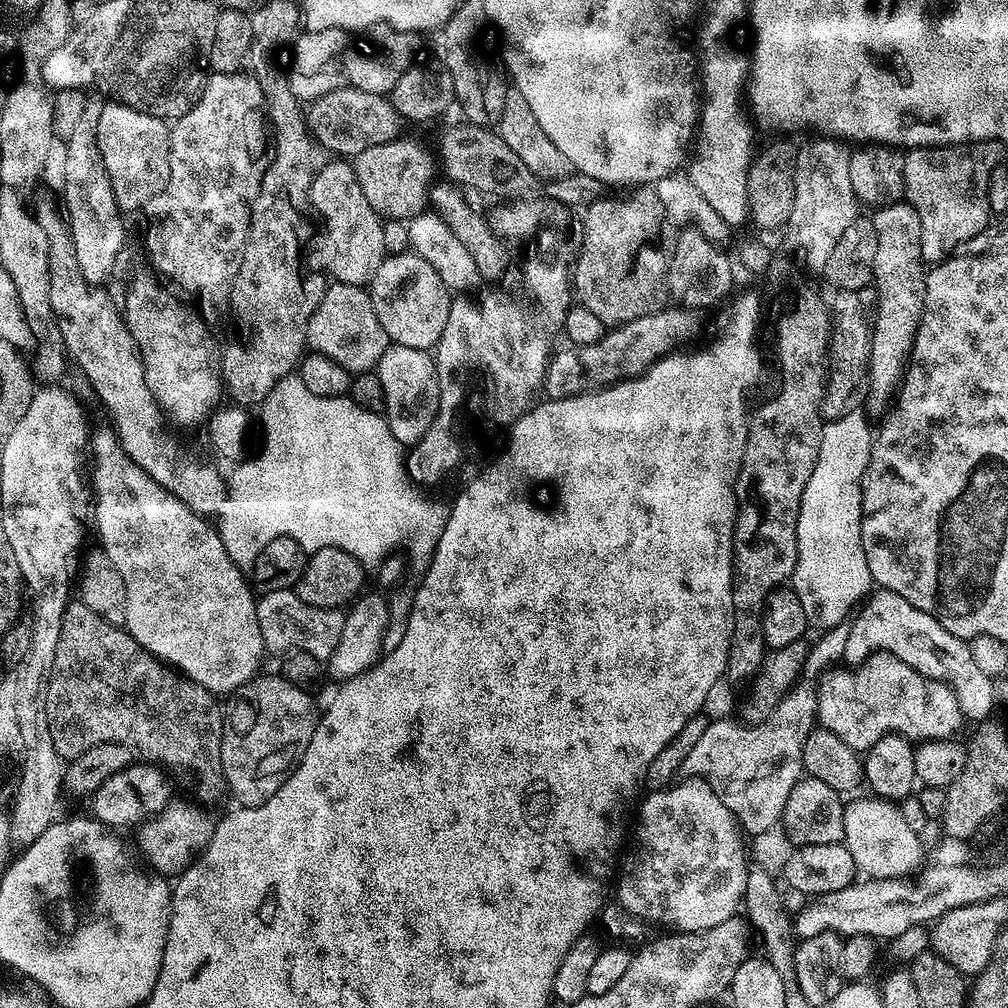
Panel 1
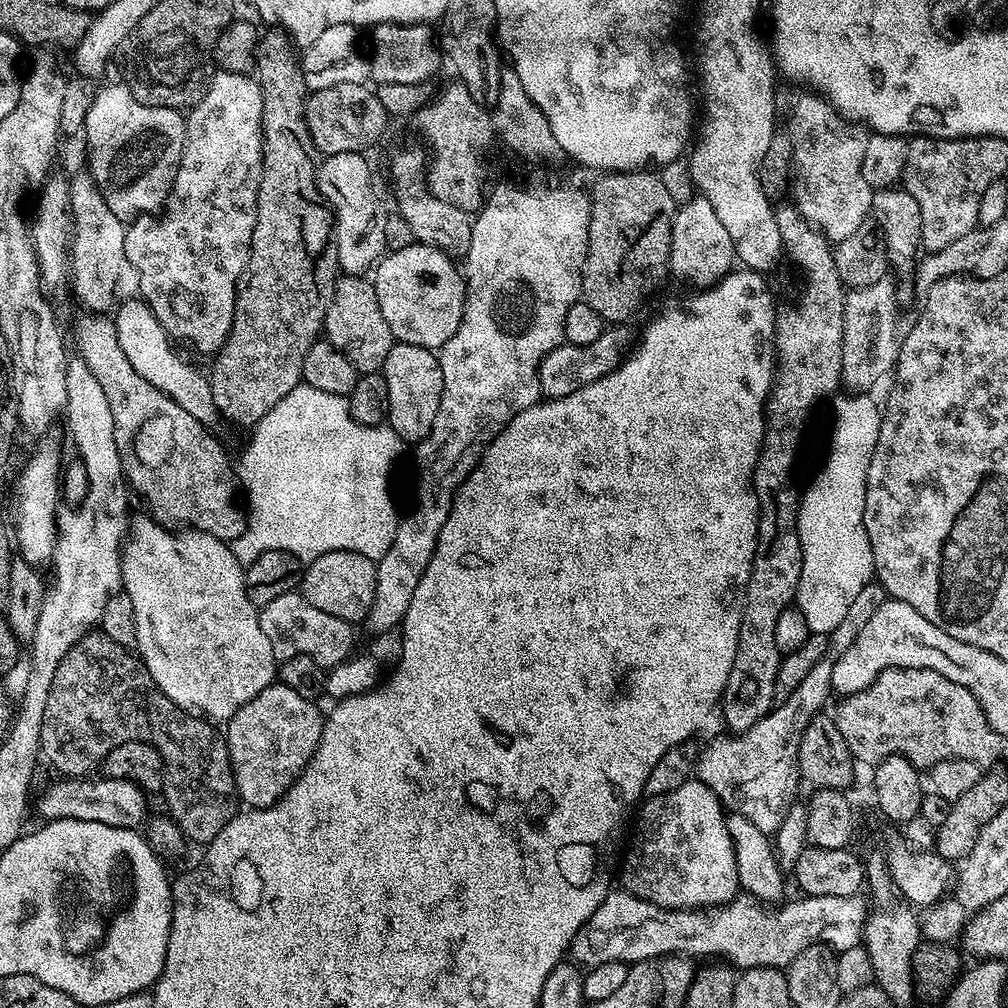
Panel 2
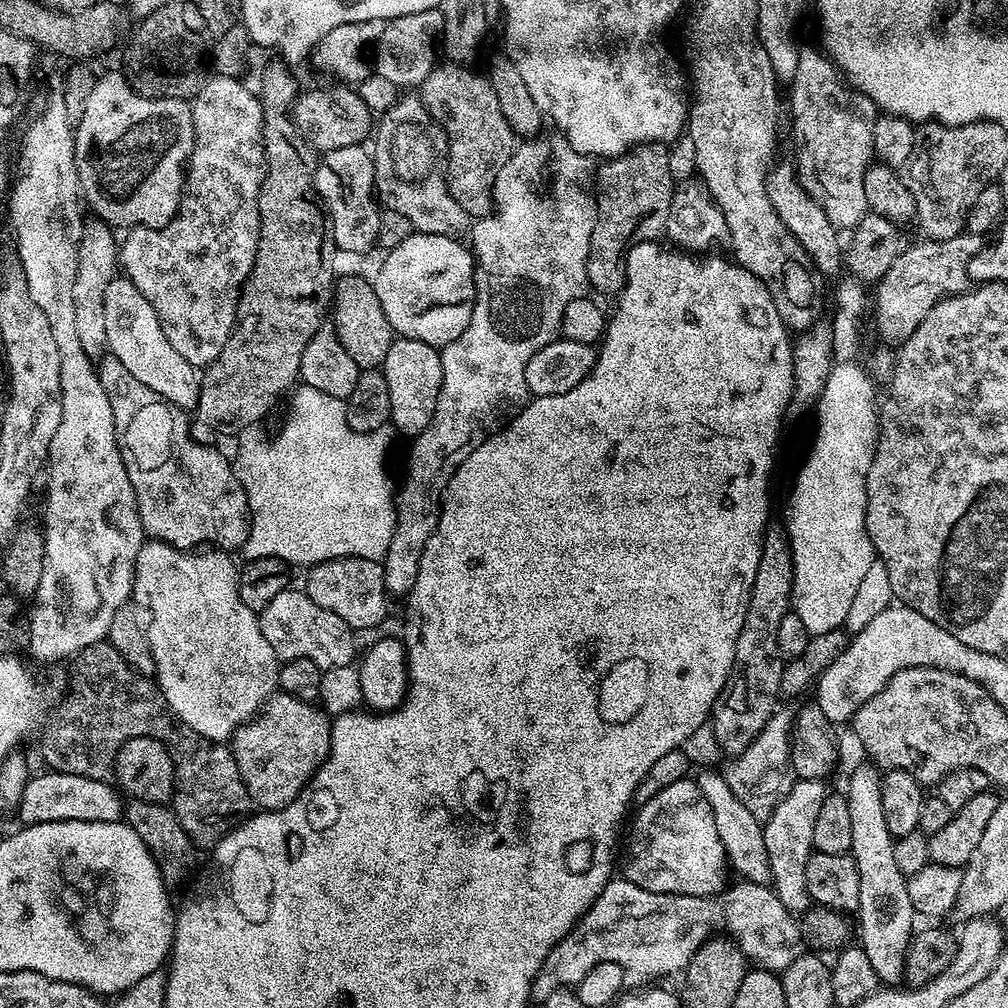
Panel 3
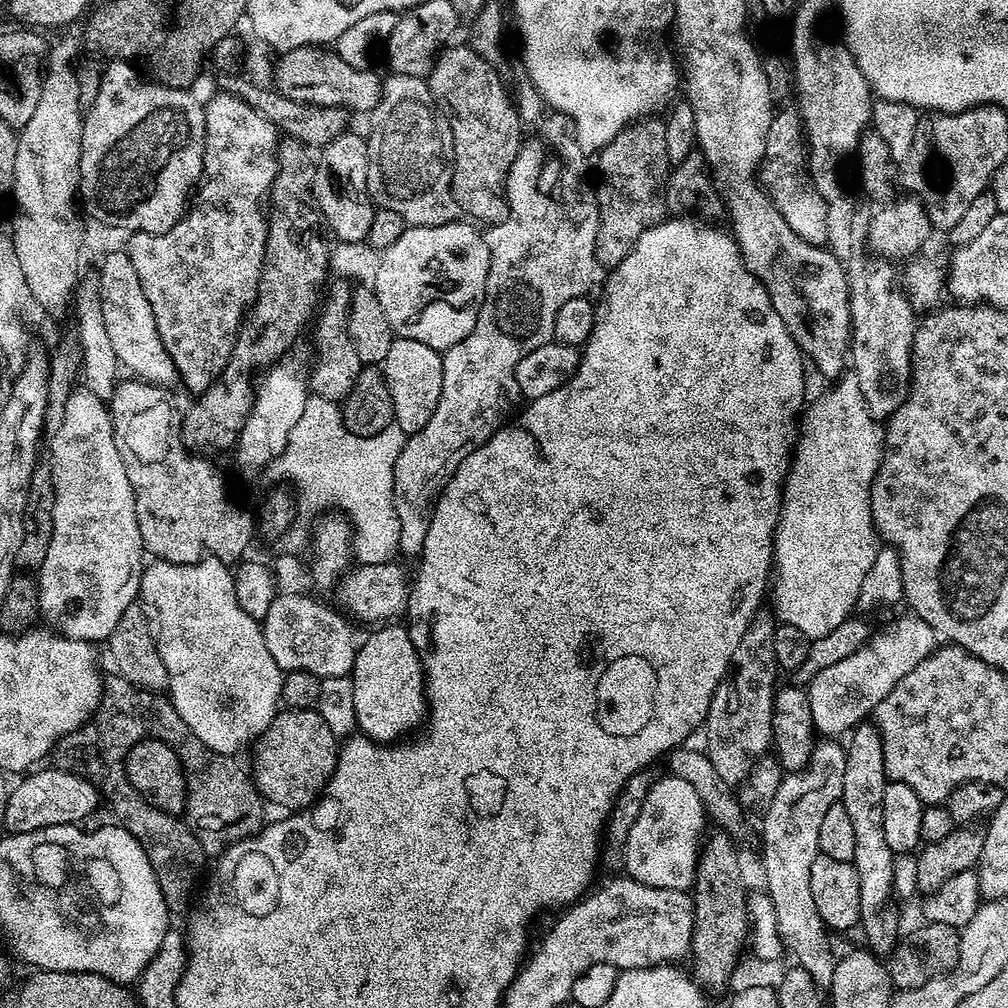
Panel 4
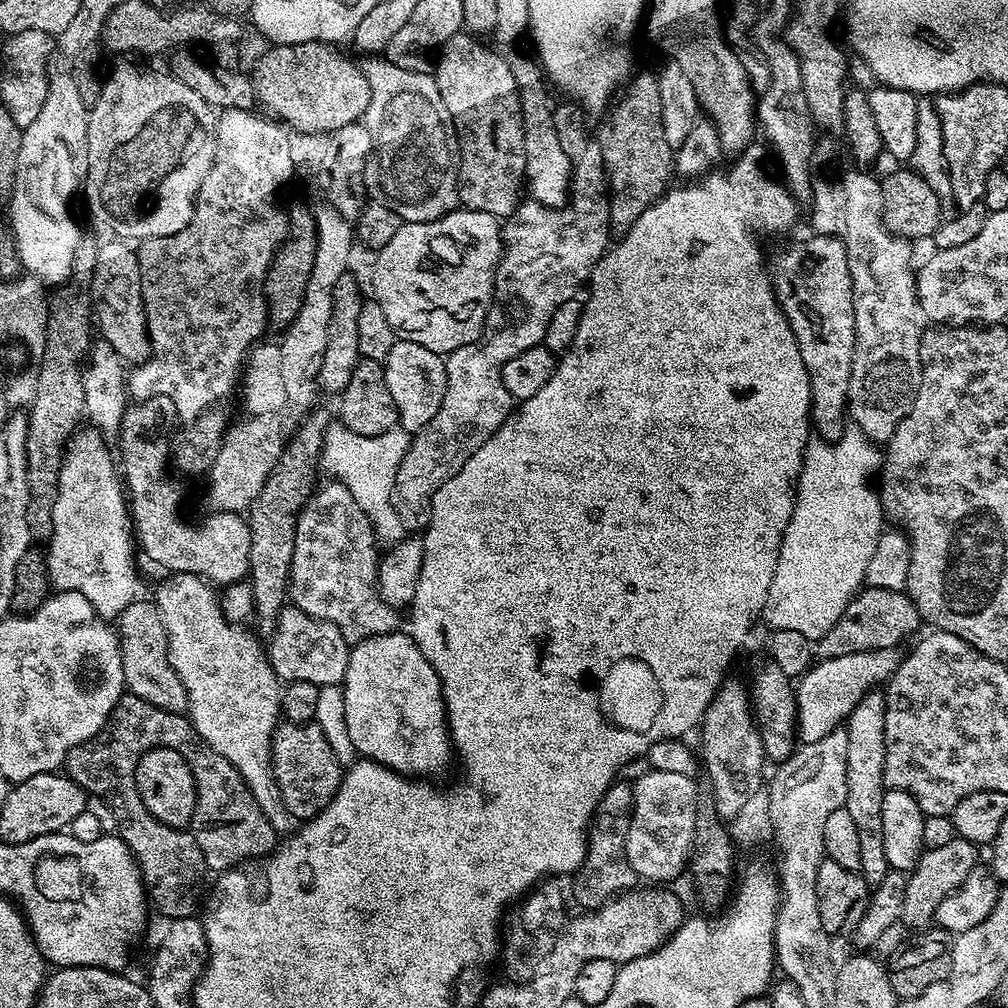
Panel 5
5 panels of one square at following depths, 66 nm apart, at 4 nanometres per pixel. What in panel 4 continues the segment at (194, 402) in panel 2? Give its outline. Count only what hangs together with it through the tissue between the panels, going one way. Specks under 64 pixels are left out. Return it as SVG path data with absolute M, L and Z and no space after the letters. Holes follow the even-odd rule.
M127 251L105 254L98 271L97 288L102 304L102 322L105 323L109 341L113 345L114 354L118 355L121 367L127 371L129 369L129 373L137 379L156 387L168 388L172 382L174 384L178 378L176 367L158 334L153 310L142 291L138 273L134 271L134 262L130 262Z

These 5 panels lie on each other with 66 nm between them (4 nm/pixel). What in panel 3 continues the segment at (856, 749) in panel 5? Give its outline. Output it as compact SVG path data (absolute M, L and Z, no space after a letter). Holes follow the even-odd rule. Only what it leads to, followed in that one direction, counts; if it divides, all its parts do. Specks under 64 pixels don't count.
M871 762L863 763L853 770L846 789L853 837L850 855L854 866L858 866L858 906L854 913L854 928L860 931L858 947L866 954L866 958L870 958L870 966L874 966L877 981L884 986L896 986L905 979L906 954L914 935L912 923L918 920L918 913L910 902L908 880L904 872L898 870L898 861L894 858L896 840L890 834L890 826L886 826L886 810L882 810L881 769Z

